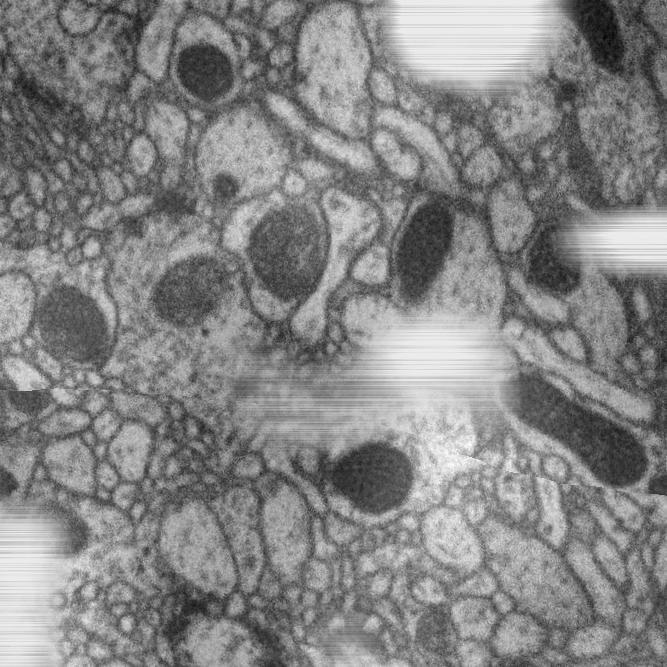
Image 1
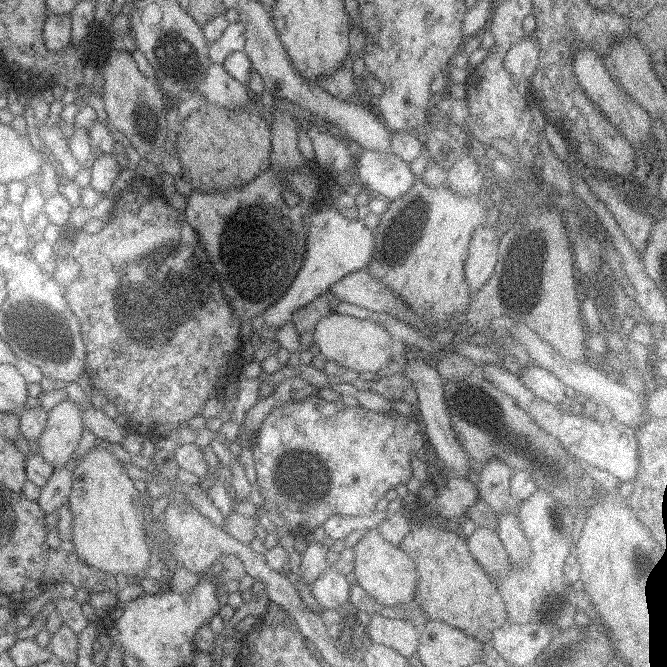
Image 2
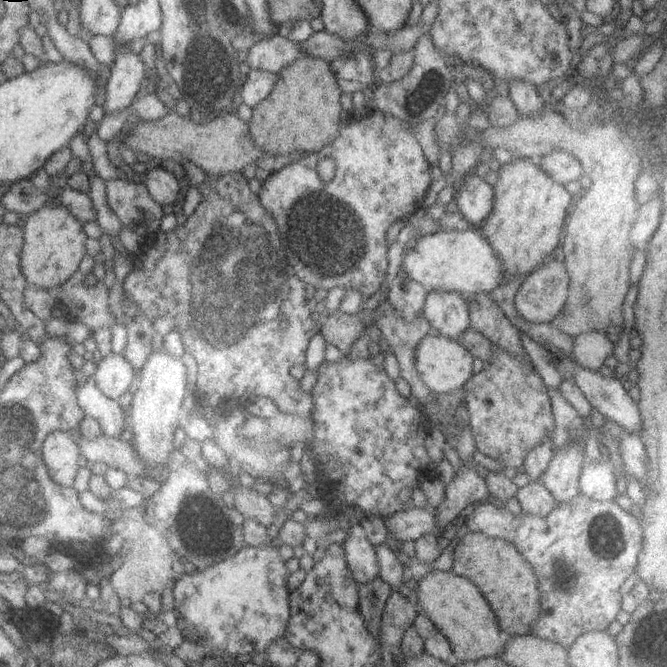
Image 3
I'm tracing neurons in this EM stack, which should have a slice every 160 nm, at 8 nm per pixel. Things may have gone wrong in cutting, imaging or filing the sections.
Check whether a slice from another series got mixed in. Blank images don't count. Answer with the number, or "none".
none

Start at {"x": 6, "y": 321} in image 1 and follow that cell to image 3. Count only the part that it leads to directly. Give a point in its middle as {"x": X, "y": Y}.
{"x": 54, "y": 240}

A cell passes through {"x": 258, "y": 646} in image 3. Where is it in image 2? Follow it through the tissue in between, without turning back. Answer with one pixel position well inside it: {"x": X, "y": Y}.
{"x": 156, "y": 633}

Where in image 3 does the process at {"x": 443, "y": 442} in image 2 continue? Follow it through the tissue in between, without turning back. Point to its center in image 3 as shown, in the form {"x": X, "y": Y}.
{"x": 448, "y": 314}

